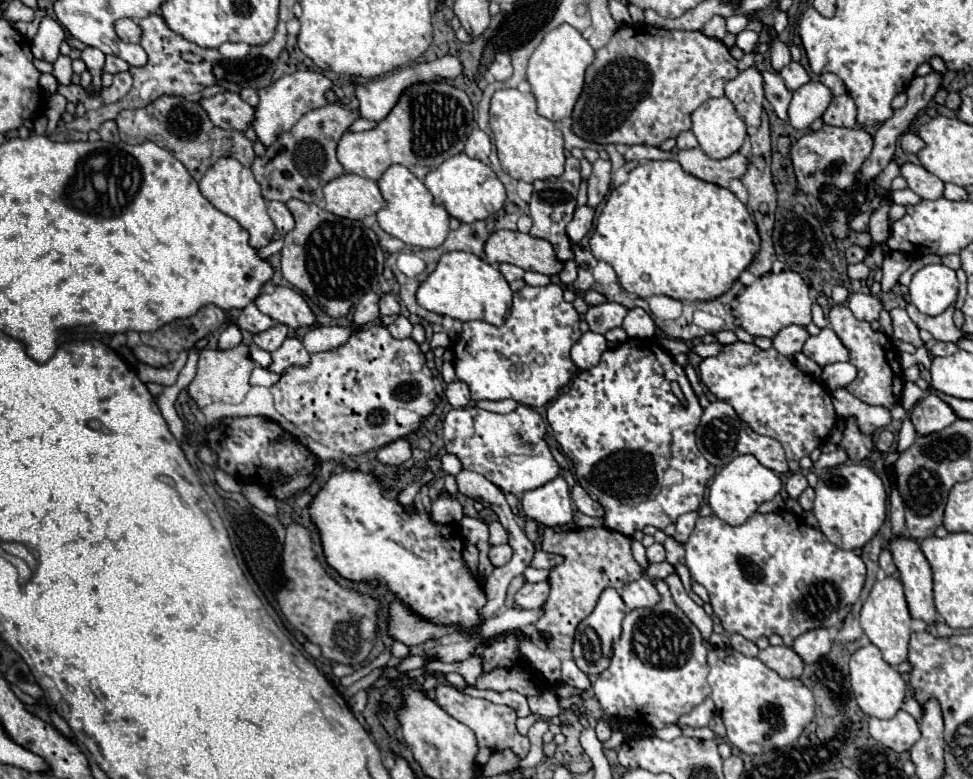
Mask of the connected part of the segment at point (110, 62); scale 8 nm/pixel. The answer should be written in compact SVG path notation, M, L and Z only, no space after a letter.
M107 56L107 58L105 58L103 72L115 74L115 72L127 72L127 70L129 70L129 64L127 64L125 60L121 60L119 56Z

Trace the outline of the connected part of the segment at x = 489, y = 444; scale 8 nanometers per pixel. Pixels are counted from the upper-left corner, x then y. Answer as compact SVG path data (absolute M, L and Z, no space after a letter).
M519 404L509 414L493 414L481 408L457 408L449 410L443 420L445 450L455 454L465 470L473 470L489 478L503 492L523 496L523 492L535 490L559 474L549 444L545 440L547 424L529 406Z

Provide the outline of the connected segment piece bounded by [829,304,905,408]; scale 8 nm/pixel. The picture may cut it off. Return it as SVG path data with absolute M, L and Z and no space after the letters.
M835 304L829 312L829 322L835 334L841 338L841 342L851 352L851 364L857 368L857 378L847 386L847 390L859 398L865 404L871 406L885 406L891 408L899 402L901 390L903 390L903 370L899 366L899 354L893 346L891 338L883 332L871 330L869 322L861 322L853 316L853 312L845 304Z

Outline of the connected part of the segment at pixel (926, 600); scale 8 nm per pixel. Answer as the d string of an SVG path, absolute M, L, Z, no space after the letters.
M895 538L891 542L891 552L901 574L911 616L923 620L927 630L931 630L937 624L937 610L933 604L933 576L929 562L915 540Z

